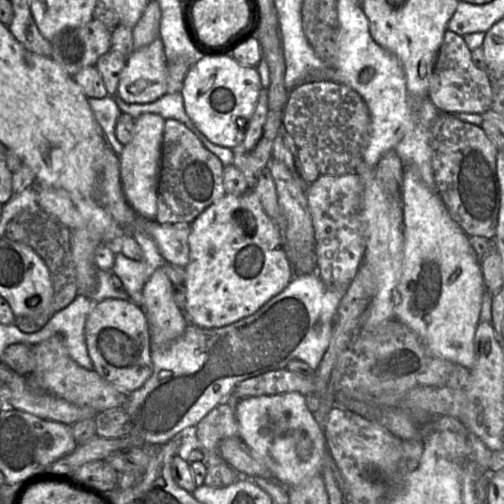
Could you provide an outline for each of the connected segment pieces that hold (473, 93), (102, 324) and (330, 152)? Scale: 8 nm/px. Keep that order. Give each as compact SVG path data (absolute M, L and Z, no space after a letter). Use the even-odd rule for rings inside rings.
M447 30L429 81L429 98L439 112L484 114L492 107L492 89L487 71L477 68L463 36Z
M108 298L94 303L84 334L94 370L108 383L129 393L142 387L152 375L149 322L143 308L130 299Z
M331 81L309 82L289 91L283 126L296 146L309 152L322 175L356 174L369 138L370 114L363 98L350 87Z

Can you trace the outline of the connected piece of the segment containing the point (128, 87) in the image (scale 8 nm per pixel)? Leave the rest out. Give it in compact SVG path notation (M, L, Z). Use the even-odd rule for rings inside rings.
M157 38L126 58L116 95L128 104L145 104L166 93L167 59L162 40Z

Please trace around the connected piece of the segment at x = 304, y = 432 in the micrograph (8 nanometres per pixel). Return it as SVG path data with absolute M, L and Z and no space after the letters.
M299 392L245 397L235 407L238 436L271 473L272 479L287 489L321 474L327 443L322 427Z

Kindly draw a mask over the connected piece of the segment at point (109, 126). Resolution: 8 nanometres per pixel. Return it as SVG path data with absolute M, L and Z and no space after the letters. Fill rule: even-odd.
M107 95L104 98L88 98L89 106L102 127L106 143L108 143L115 153L120 156L124 146L116 137L116 123L122 113L116 104L113 96Z

